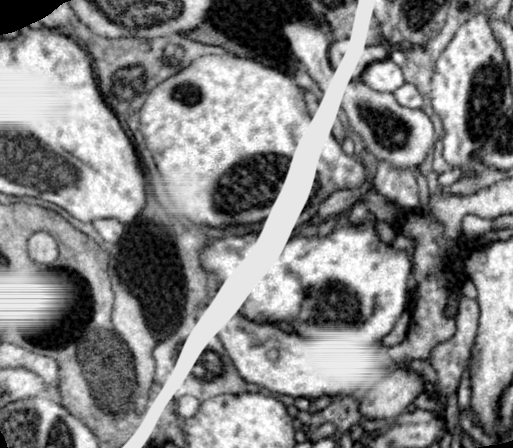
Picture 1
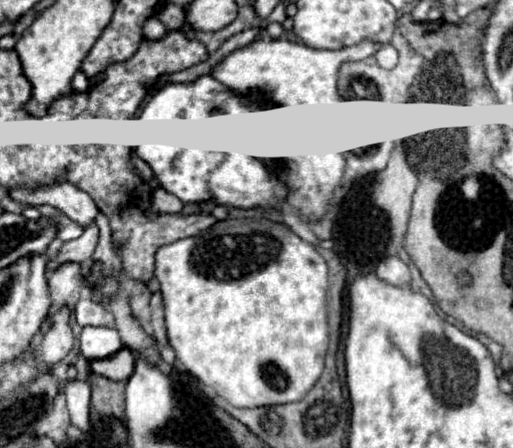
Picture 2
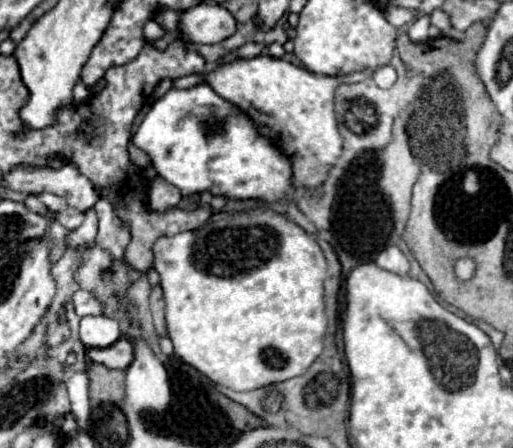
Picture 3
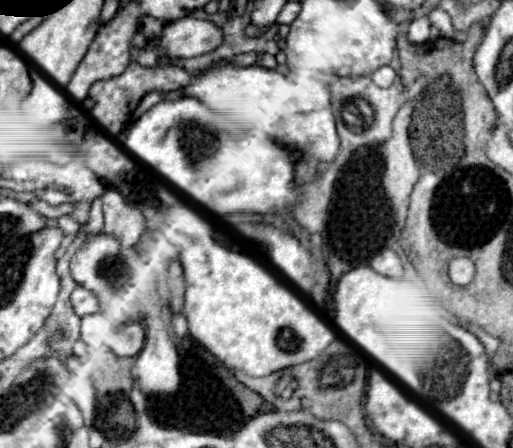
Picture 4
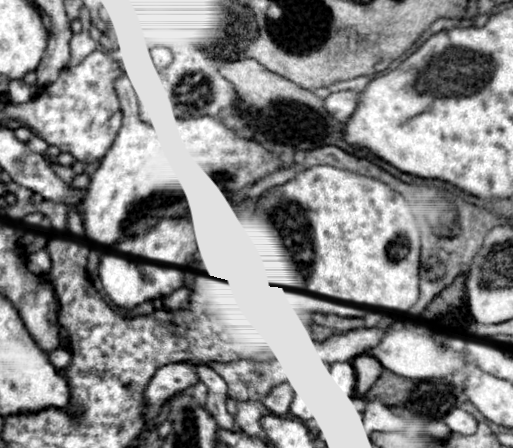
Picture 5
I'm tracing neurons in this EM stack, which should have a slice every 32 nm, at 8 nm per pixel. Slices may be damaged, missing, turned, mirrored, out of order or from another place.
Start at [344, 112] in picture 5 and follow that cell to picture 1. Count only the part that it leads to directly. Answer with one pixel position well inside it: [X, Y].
[110, 229]

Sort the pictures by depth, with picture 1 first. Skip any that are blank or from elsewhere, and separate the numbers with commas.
1, 4, 3, 2, 5

